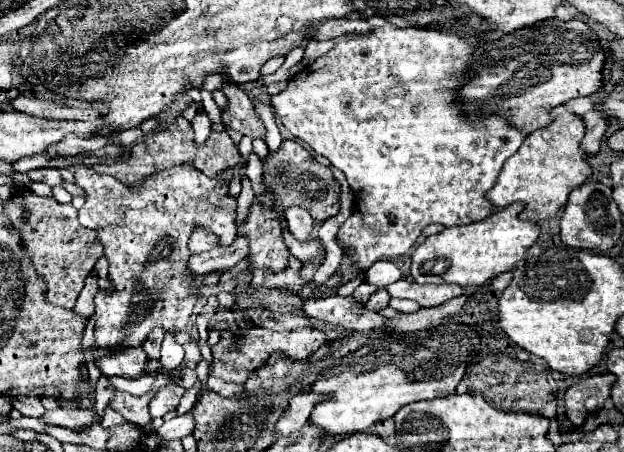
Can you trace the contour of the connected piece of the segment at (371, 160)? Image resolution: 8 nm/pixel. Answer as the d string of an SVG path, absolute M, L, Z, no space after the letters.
M384 24L368 34L337 38L330 51L292 76L286 90L272 98L272 110L280 122L346 174L356 200L336 240L344 256L352 260L352 266L370 268L380 258L402 256L414 246L428 224L460 226L492 214L492 204L484 194L496 182L506 158L520 148L524 134L500 116L478 124L468 124L460 116L454 90L464 84L462 74L472 50L472 44L462 42L454 34Z

